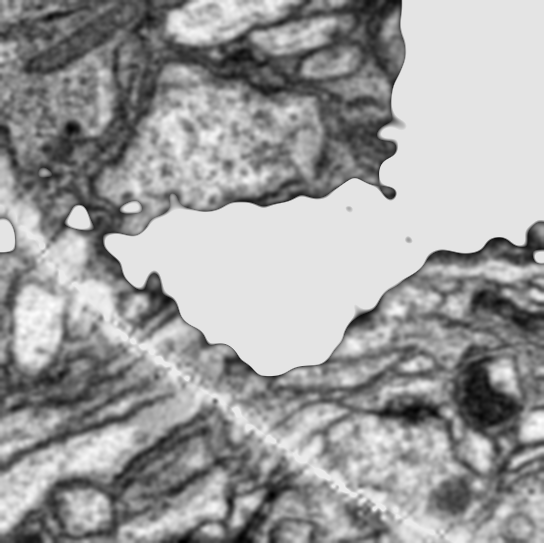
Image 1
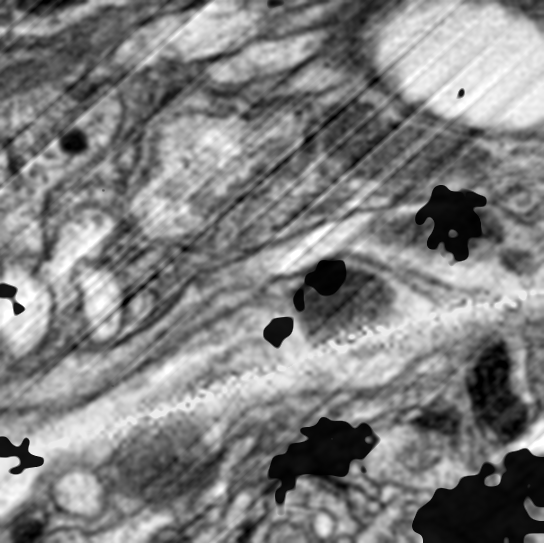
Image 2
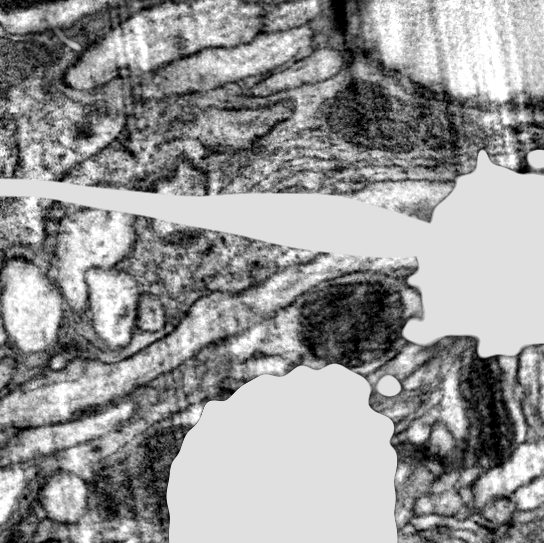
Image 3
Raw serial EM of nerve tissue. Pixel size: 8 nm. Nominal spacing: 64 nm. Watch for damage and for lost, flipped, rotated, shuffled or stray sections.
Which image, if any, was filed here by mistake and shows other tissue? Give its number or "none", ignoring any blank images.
none

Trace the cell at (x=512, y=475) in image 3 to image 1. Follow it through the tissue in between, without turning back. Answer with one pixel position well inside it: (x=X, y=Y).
(x=542, y=423)

